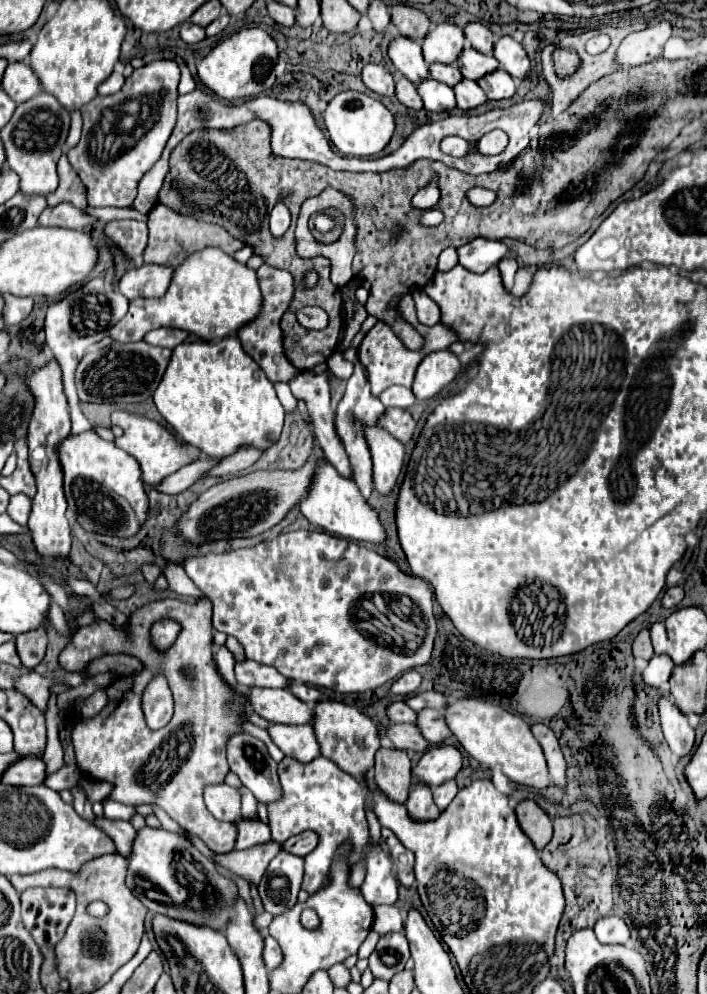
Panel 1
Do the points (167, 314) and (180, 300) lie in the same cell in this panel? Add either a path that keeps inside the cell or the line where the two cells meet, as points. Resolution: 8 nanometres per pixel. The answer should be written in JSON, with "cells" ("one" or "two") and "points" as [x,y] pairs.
{"cells":"one","points":[[171,307]]}

